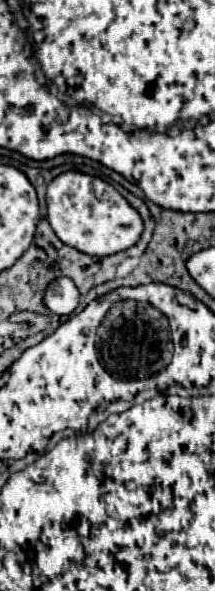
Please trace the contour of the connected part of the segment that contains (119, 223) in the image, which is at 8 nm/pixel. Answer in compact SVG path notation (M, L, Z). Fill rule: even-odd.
M64 172L56 176L48 184L46 204L48 204L46 218L56 236L64 244L90 256L110 256L122 252L134 246L144 232L140 214L126 202L126 198L118 194L116 188L110 186L108 182L88 174Z

